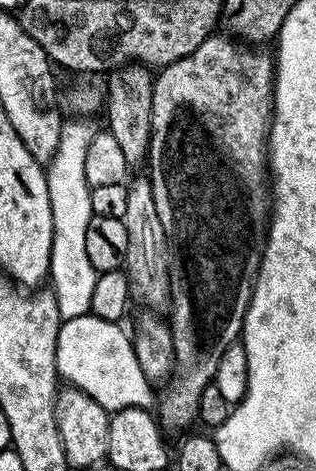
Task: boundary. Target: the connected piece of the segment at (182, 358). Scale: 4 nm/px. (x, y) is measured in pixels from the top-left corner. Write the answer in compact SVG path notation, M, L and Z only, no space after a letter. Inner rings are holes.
M212 36L205 40L205 44L201 44L201 48L196 48L194 52L189 52L189 56L185 56L181 60L177 60L173 64L162 67L154 75L152 84L152 116L151 116L151 143L145 155L146 161L151 161L151 171L149 177L151 179L151 187L153 188L153 204L157 204L157 216L161 220L161 228L165 228L165 244L167 245L167 276L169 278L169 311L171 310L171 318L169 317L169 325L171 327L171 340L173 344L173 356L175 357L175 368L171 372L171 377L166 379L163 391L158 391L157 394L157 422L164 431L168 430L183 430L186 431L192 421L193 423L199 417L199 401L201 400L201 392L205 392L207 386L212 385L216 381L215 373L219 370L219 365L223 362L223 353L230 348L231 345L236 345L237 339L243 332L243 321L247 315L247 305L251 299L251 289L255 287L255 277L259 271L259 265L263 259L263 245L267 243L267 227L271 221L271 208L273 205L273 194L269 189L269 163L267 161L267 138L271 134L271 115L275 112L275 59L270 53L266 54L266 49L256 48L251 44L240 44L234 37L231 36Z

